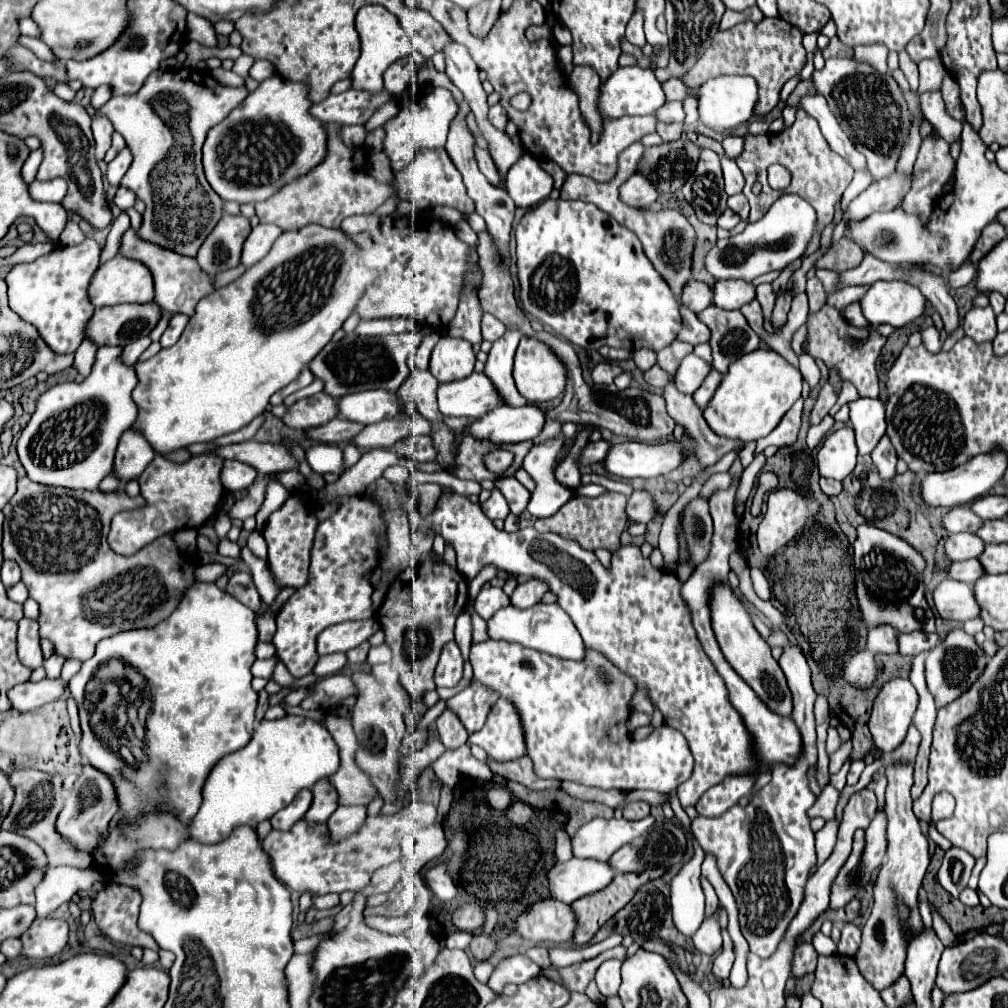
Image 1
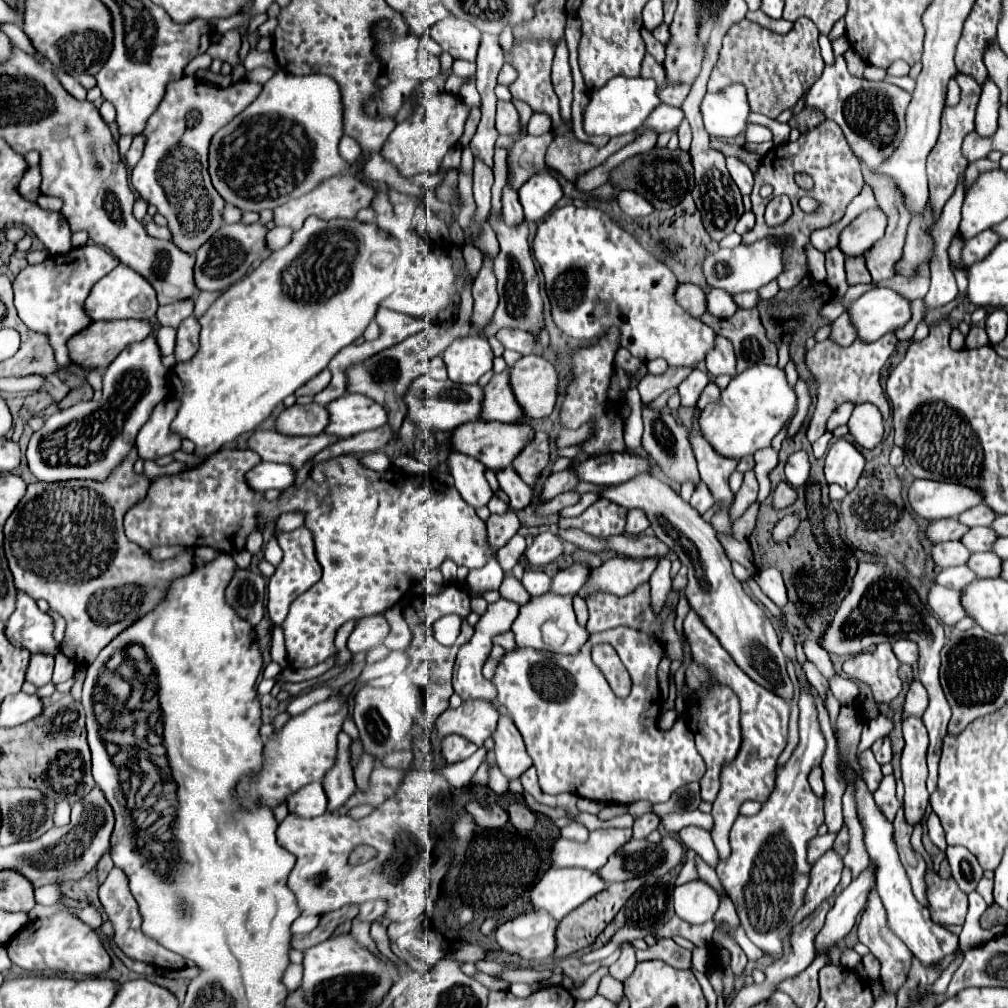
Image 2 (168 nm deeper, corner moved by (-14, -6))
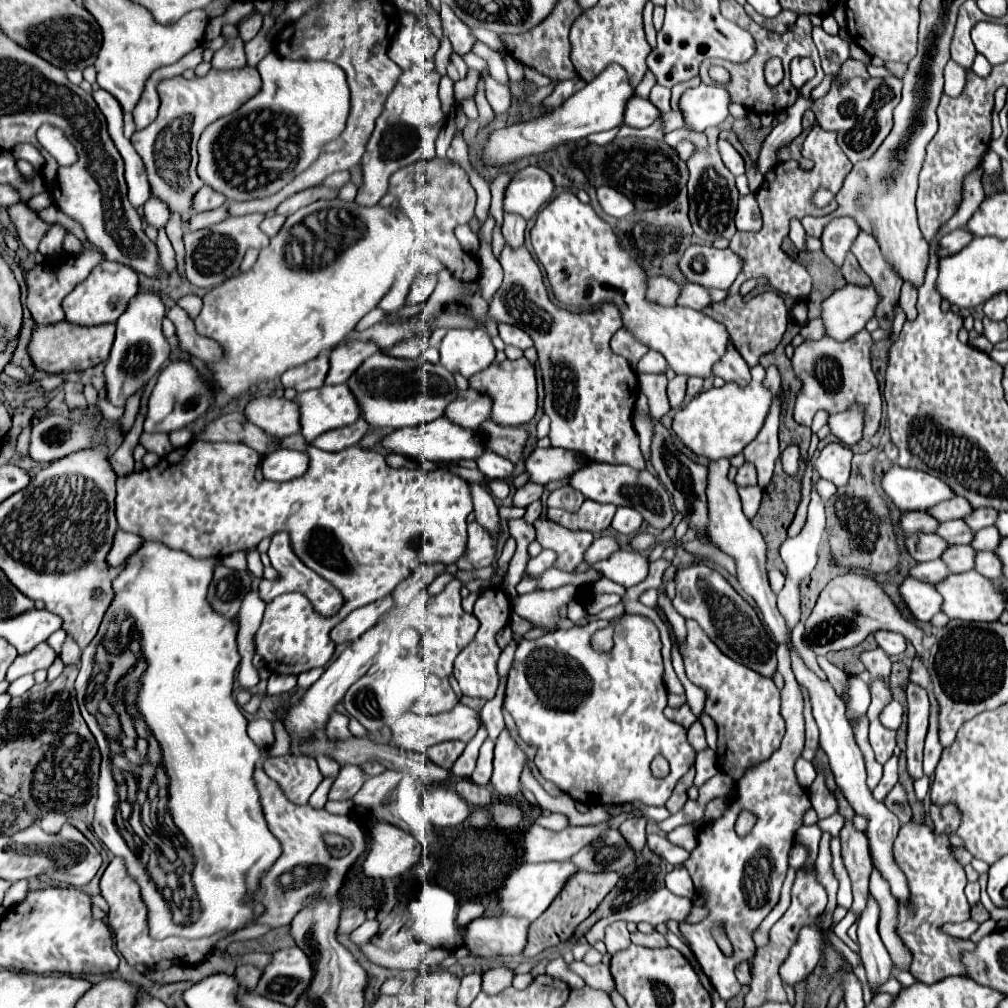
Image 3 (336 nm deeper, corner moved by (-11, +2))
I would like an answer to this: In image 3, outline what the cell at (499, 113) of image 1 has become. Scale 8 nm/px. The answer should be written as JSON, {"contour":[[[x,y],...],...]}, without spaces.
{"contour":[[[488,75],[488,81],[486,81],[486,99],[492,105],[496,115],[504,115],[510,109],[510,103],[512,103],[512,95],[510,95],[508,85],[500,85],[490,75]]]}

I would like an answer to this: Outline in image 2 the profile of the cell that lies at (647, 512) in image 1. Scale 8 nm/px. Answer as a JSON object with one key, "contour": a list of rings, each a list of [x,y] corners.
{"contour":[[[631,509],[627,513],[627,523],[625,523],[625,535],[639,535],[649,527],[649,521],[641,509]]]}

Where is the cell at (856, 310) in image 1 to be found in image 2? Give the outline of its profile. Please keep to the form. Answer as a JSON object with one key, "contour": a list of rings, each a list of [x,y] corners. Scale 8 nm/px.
{"contour":[[[843,313],[841,317],[837,317],[833,323],[831,323],[831,335],[829,335],[831,341],[835,341],[837,345],[851,345],[855,341],[855,329],[847,317],[847,313]]]}

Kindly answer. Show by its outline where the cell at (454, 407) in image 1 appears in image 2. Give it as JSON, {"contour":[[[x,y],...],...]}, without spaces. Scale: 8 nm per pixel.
{"contour":[[[431,375],[417,377],[403,395],[403,403],[407,407],[405,417],[421,431],[453,431],[461,423],[477,421],[481,413],[481,399],[483,391],[479,385],[459,385],[449,379],[435,381],[431,379]]]}

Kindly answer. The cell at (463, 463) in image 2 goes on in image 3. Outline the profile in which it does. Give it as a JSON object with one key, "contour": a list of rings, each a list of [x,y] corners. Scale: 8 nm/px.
{"contour":[[[470,483],[470,495],[474,501],[476,521],[480,521],[486,529],[492,529],[498,535],[500,533],[500,527],[498,527],[500,517],[496,513],[496,503],[494,503],[494,497],[490,495],[490,491],[480,483]]]}

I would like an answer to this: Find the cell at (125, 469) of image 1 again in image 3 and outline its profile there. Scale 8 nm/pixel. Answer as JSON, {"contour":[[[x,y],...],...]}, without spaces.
{"contour":[[[174,361],[162,369],[154,391],[148,399],[148,415],[144,421],[146,433],[172,433],[176,429],[184,429],[188,423],[196,421],[210,407],[210,393],[198,371],[184,361]]]}

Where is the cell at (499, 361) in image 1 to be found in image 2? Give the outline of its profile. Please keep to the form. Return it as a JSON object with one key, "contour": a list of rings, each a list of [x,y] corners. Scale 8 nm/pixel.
{"contour":[[[507,371],[493,375],[493,379],[483,387],[483,413],[479,413],[479,419],[517,423],[521,417],[523,411],[513,397]]]}

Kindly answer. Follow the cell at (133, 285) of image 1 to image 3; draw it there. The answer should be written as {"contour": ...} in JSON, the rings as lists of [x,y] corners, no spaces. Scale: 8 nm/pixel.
{"contour":[[[102,261],[92,269],[92,273],[66,297],[64,313],[66,321],[76,325],[98,325],[98,323],[114,323],[128,307],[130,299],[134,299],[140,291],[138,273],[128,269],[128,265],[118,265],[114,261]]]}

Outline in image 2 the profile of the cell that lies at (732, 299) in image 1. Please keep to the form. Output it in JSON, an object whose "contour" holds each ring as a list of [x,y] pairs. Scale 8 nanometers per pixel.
{"contour":[[[711,289],[707,293],[707,313],[715,317],[731,317],[737,311],[737,305],[729,293],[723,289]]]}

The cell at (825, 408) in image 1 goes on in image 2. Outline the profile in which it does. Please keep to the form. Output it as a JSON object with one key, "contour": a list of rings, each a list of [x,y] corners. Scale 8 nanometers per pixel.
{"contour":[[[885,333],[879,337],[879,341],[873,343],[863,343],[863,341],[853,341],[849,347],[839,347],[833,341],[825,339],[821,343],[815,343],[813,349],[805,353],[805,365],[813,375],[813,381],[817,383],[817,401],[815,401],[815,411],[811,415],[811,421],[807,425],[807,439],[813,443],[825,433],[825,423],[829,415],[845,401],[851,403],[873,403],[883,419],[889,417],[889,401],[881,389],[879,383],[879,371],[889,359],[897,345],[897,337],[893,333]]]}

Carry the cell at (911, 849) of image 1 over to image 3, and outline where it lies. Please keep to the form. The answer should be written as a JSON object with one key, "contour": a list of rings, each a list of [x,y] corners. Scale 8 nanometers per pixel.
{"contour":[[[908,685],[908,735],[906,735],[906,759],[908,759],[908,773],[916,781],[922,773],[922,747],[924,737],[928,731],[928,713],[930,703],[926,689],[918,685]]]}

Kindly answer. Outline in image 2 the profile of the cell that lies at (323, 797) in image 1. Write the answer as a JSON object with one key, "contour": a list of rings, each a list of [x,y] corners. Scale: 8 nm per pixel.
{"contour":[[[341,731],[335,765],[327,771],[323,779],[323,789],[329,799],[329,807],[327,807],[329,811],[335,811],[337,807],[341,807],[357,789],[353,779],[353,765],[351,765],[351,743],[353,739],[345,731]]]}

